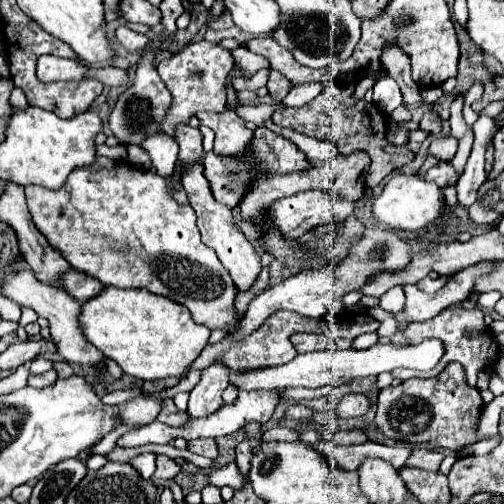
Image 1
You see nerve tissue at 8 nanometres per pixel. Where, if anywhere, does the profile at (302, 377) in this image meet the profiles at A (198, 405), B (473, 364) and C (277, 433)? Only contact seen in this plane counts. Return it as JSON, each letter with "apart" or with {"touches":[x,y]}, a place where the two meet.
{"A":{"touches":[227,375]},"B":{"touches":[418,343]},"C":"apart"}

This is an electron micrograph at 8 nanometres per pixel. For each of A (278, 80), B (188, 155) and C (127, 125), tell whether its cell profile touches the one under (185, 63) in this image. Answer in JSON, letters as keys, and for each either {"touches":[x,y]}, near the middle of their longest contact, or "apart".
{"A":"apart","B":{"touches":[178,124]},"C":{"touches":[164,116]}}

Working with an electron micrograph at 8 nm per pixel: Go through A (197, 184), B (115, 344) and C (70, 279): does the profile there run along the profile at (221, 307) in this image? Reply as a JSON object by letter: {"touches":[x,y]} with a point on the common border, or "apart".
{"A":{"touches":[211,248]},"B":{"touches":[163,296]},"C":{"touches":[90,276]}}

